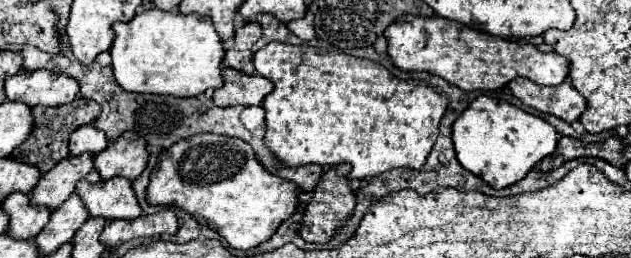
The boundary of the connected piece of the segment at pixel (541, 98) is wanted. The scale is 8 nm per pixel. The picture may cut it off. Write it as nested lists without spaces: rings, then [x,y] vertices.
[[[516,77],[508,87],[512,89],[514,97],[518,97],[524,105],[542,113],[556,115],[568,123],[580,119],[586,109],[584,97],[572,87],[570,81],[564,81],[556,87],[540,87],[530,79]]]

